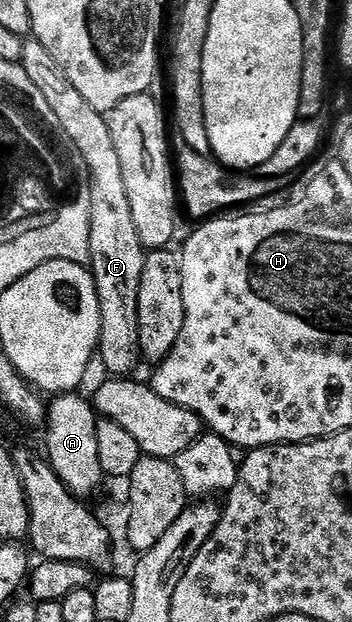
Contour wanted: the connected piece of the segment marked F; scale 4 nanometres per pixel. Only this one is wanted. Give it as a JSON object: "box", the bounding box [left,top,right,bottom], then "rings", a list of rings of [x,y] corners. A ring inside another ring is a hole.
{"box":[22,38,146,378],"rings":[[[28,38],[24,41],[22,58],[26,74],[30,74],[30,82],[42,90],[46,102],[50,102],[50,110],[58,118],[58,125],[63,135],[70,138],[70,142],[82,154],[84,165],[88,168],[88,185],[90,192],[90,258],[88,264],[94,278],[94,286],[98,290],[98,310],[100,311],[100,346],[98,349],[98,364],[108,371],[107,375],[112,378],[131,377],[136,365],[141,363],[142,357],[138,347],[138,286],[142,286],[142,266],[146,249],[138,238],[138,229],[134,226],[134,214],[130,211],[130,198],[126,195],[126,181],[122,178],[122,162],[118,158],[118,149],[114,146],[114,134],[110,134],[108,117],[105,113],[94,110],[82,93],[76,89],[74,82],[54,62],[54,54],[42,46],[35,38]]]}

